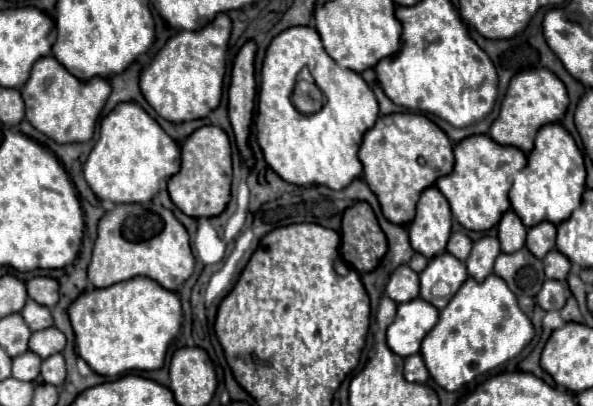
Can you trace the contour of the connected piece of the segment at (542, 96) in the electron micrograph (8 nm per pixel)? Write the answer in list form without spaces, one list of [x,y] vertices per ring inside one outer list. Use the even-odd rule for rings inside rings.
[[[547,68],[521,72],[517,76],[513,76],[513,80],[511,80],[507,94],[501,102],[501,114],[493,122],[489,136],[501,146],[515,146],[523,152],[531,152],[537,130],[545,124],[561,122],[567,112],[567,106],[569,106],[567,88],[553,72],[549,72]]]

